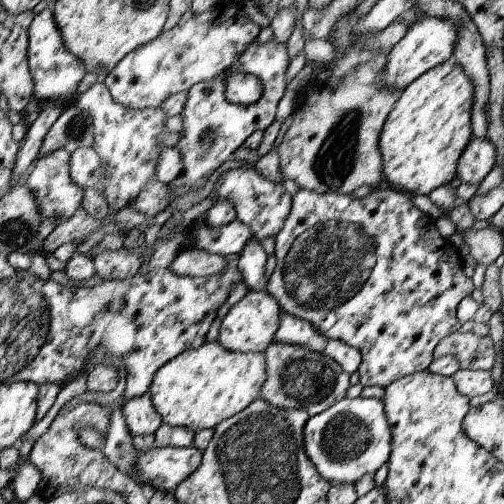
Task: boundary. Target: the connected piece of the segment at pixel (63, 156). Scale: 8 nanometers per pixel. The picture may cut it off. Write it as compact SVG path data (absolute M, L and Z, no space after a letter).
M67 149L50 152L35 161L34 167L25 180L25 185L31 188L39 203L40 216L42 218L54 217L57 225L66 222L82 207L85 189L72 181L70 162L71 153Z

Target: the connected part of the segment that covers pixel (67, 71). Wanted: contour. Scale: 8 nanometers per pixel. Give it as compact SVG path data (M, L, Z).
M49 8L37 14L35 22L31 23L30 49L27 51L27 56L35 80L34 98L39 100L60 98L66 105L73 103L78 94L76 88L87 73L87 65L79 57L68 52L58 22L55 20L55 13Z

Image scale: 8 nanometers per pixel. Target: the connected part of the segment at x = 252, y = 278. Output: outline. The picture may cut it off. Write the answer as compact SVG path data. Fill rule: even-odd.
M252 238L244 250L240 250L235 257L235 262L240 268L240 276L250 291L266 291L268 288L268 276L266 276L267 254L262 244L256 238Z

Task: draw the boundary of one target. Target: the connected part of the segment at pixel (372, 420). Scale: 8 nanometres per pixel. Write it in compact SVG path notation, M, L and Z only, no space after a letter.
M344 397L344 400L340 400L339 403L333 404L330 408L311 416L308 418L308 422L306 422L306 426L304 427L304 450L306 450L308 456L315 463L316 468L323 475L324 480L329 481L332 487L338 486L338 484L358 483L363 476L375 474L382 465L388 463L390 452L392 452L392 428L388 427L382 400L379 400L378 398L356 397L354 399L350 399Z

